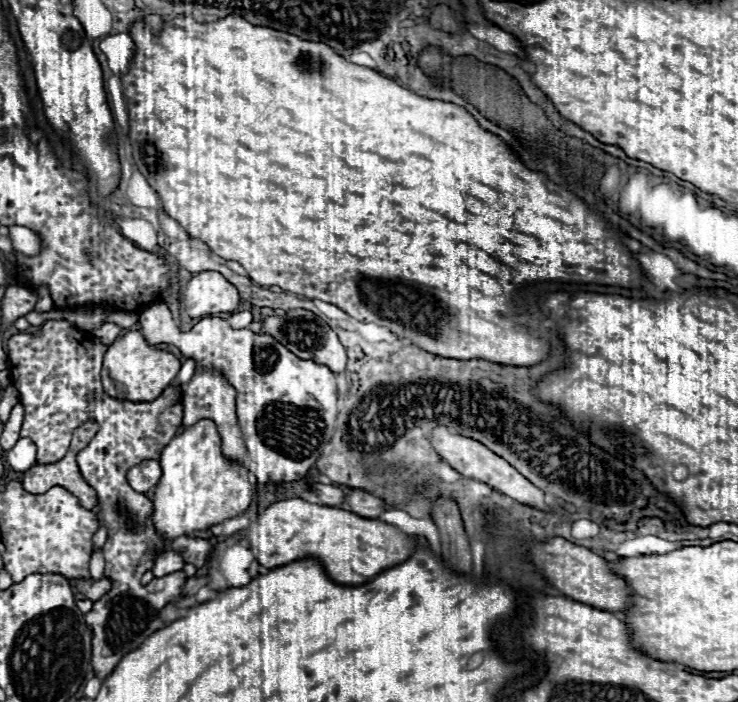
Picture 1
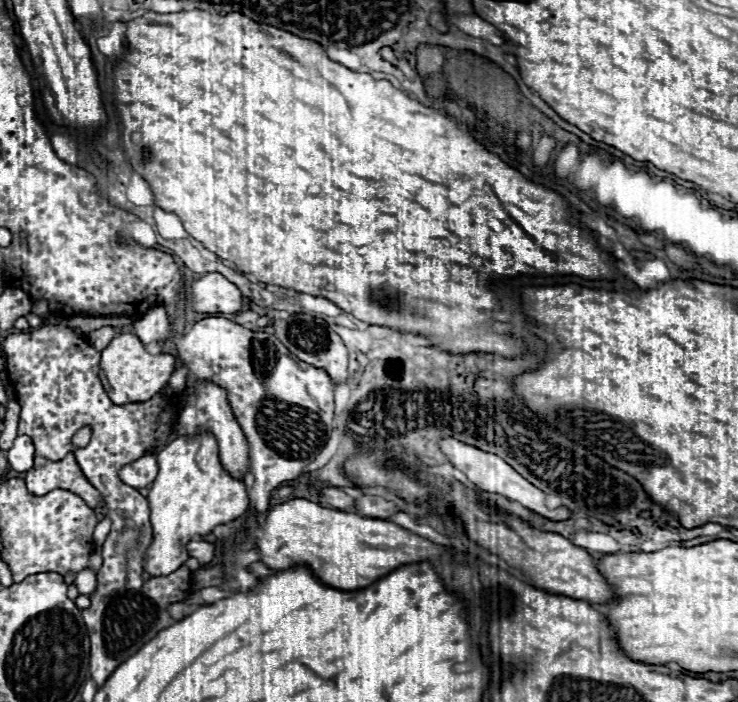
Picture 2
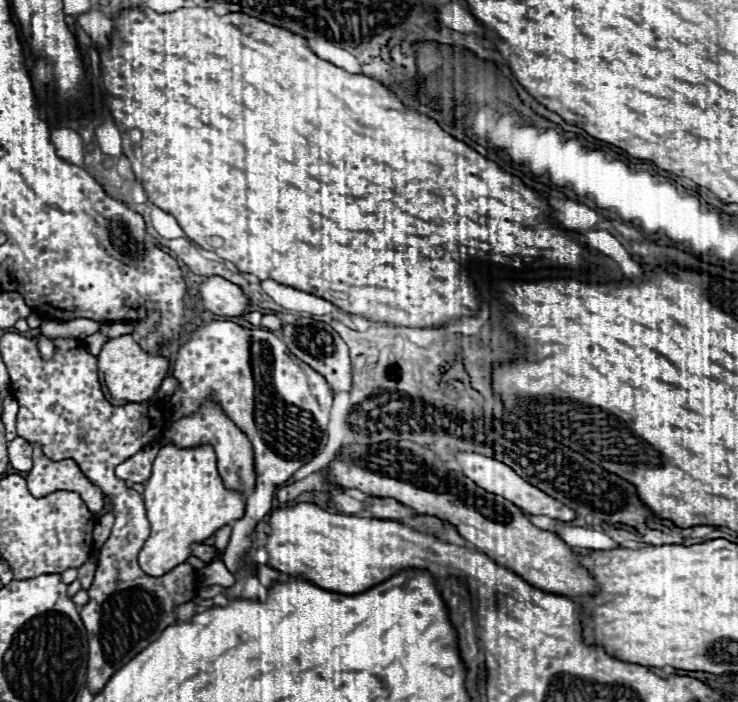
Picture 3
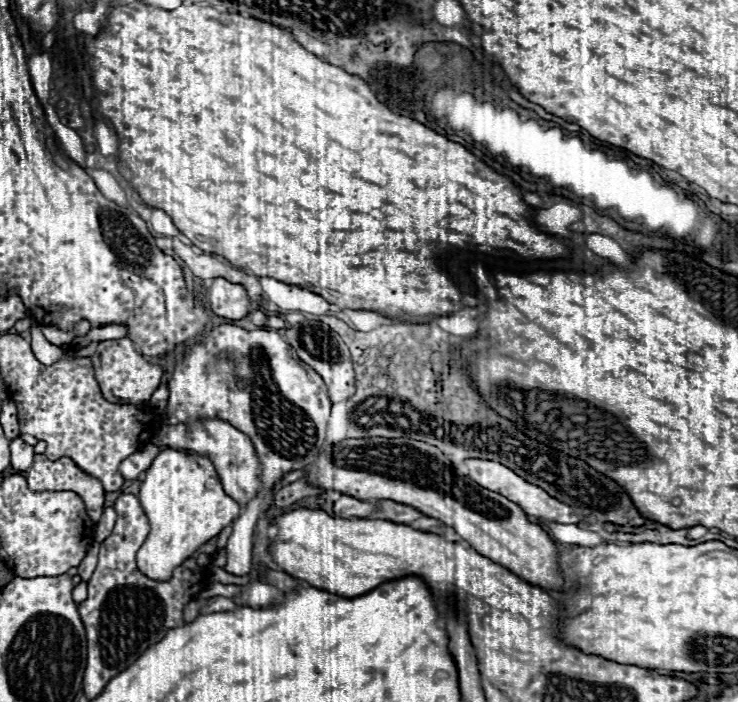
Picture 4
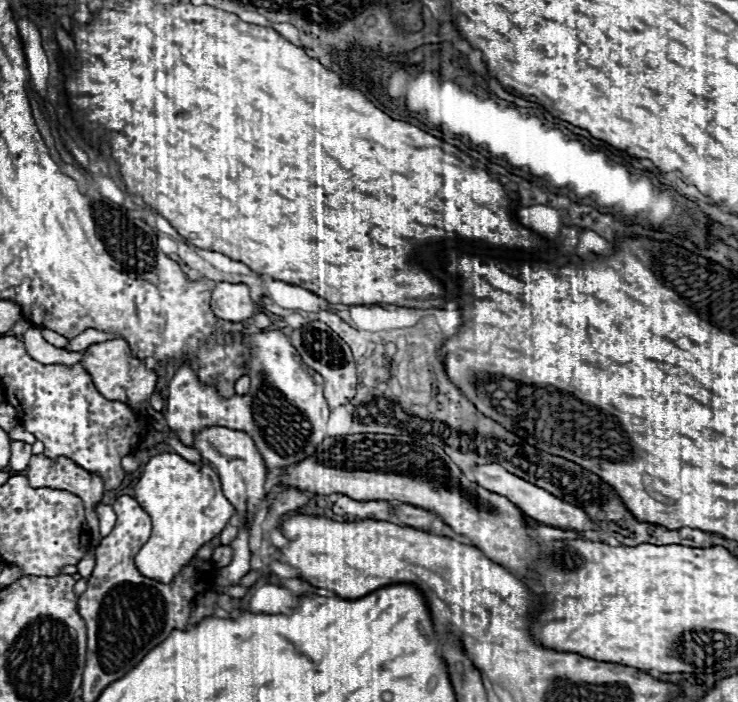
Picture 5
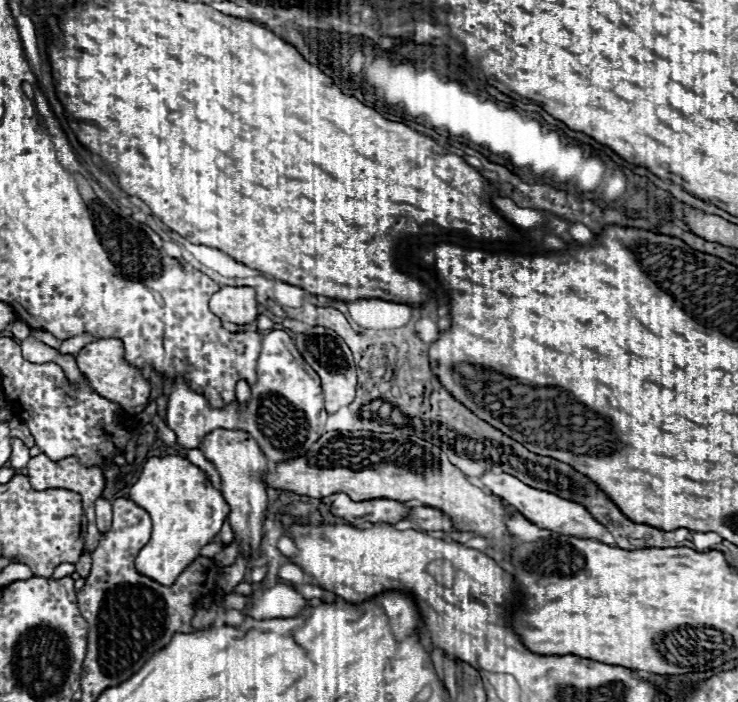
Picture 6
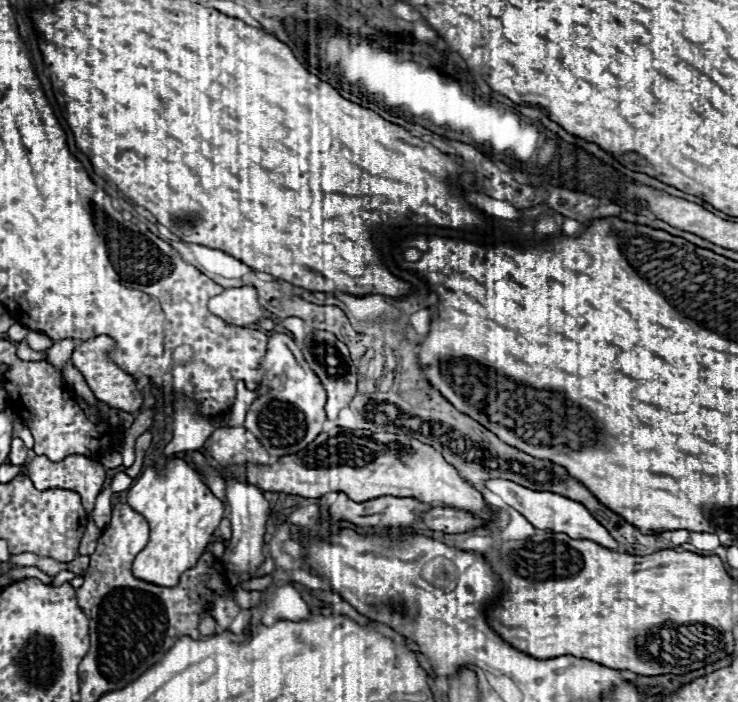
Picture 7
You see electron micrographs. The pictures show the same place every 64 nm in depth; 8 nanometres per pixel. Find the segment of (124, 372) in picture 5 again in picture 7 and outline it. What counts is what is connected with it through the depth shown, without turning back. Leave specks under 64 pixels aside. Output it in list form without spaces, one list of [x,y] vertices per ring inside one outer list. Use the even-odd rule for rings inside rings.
[[[96,336],[90,340],[84,340],[80,346],[76,346],[70,362],[82,372],[84,380],[92,388],[94,396],[102,402],[106,402],[112,408],[124,410],[124,412],[140,412],[142,406],[142,392],[138,390],[138,384],[132,374],[118,368],[118,364],[110,358],[110,352],[114,350],[114,340],[110,336]]]

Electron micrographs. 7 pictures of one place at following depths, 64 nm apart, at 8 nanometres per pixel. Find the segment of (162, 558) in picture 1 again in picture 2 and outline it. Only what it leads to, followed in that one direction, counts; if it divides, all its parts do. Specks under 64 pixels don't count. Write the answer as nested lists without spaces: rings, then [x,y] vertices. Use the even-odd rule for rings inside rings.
[[[198,430],[192,436],[178,436],[174,438],[160,454],[158,454],[158,476],[152,482],[148,502],[150,502],[150,522],[154,530],[154,540],[150,548],[144,554],[144,570],[150,572],[150,576],[168,576],[168,572],[176,572],[186,560],[186,544],[192,536],[210,534],[216,526],[226,524],[230,520],[240,518],[250,504],[248,490],[244,480],[236,480],[230,476],[230,472],[224,470],[220,456],[218,456],[218,442],[208,430]]]

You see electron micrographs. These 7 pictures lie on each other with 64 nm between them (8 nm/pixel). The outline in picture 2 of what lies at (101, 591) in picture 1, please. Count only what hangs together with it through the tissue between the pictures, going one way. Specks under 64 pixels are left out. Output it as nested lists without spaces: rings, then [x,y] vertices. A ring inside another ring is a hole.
[[[90,570],[78,572],[74,584],[76,584],[78,592],[84,594],[84,596],[92,596],[92,594],[96,592],[96,588],[98,588],[98,580],[96,580],[96,576],[94,576]]]

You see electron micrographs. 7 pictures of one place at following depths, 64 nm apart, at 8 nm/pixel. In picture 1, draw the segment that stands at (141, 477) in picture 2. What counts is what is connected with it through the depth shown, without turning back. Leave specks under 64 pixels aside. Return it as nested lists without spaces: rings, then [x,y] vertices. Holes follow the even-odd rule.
[[[152,460],[152,468],[144,468],[140,464],[128,470],[128,482],[138,492],[150,492],[160,482],[160,476],[162,476],[160,464],[156,464],[154,460]]]

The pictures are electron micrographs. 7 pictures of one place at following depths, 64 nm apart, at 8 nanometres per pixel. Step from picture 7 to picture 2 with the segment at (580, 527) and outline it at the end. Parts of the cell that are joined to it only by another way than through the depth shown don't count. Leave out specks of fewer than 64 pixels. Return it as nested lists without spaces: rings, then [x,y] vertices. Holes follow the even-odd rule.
[[[444,436],[444,440],[440,440],[440,450],[448,456],[448,460],[454,464],[454,468],[464,472],[468,476],[468,480],[472,480],[482,490],[502,494],[508,500],[516,500],[522,506],[526,506],[526,508],[534,510],[536,514],[542,514],[542,516],[546,516],[550,520],[566,520],[566,518],[570,518],[570,514],[568,514],[568,510],[564,506],[550,510],[546,506],[546,502],[544,502],[544,494],[536,486],[528,484],[528,480],[524,480],[510,464],[500,460],[500,456],[492,456],[490,452],[480,452],[480,448],[472,448],[470,444],[460,444],[460,440],[452,440],[450,436]]]

